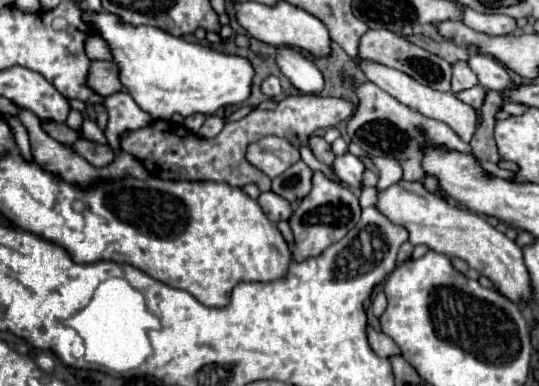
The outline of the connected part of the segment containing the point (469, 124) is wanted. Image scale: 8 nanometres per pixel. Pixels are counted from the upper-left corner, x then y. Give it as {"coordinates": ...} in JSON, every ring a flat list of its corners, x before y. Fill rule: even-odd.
{"coordinates":[[359,62,359,68,365,72,367,80,375,82,379,88,383,88,385,92,389,92,393,98,397,98,401,104,417,110,419,114,439,120,443,124,447,124,463,142,469,142,473,132,475,132,475,110,463,102,459,102,451,92,439,92,433,90,429,86,423,86,419,82,415,82,413,78,407,78,407,74,399,72,399,70,391,70,387,66,375,66,375,62]]}

